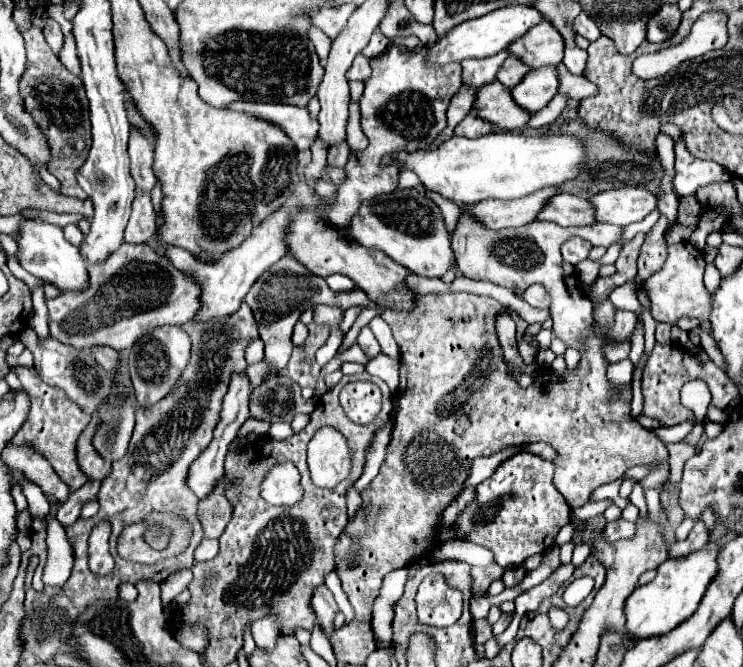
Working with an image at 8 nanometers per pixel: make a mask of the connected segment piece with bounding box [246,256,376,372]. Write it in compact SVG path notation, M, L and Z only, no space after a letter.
M284 256L260 280L256 280L256 284L252 286L252 290L246 296L246 304L252 308L254 318L258 322L260 338L266 344L266 360L272 366L276 366L278 372L290 360L290 354L294 348L292 330L304 310L314 308L318 304L340 304L344 310L348 310L354 304L360 304L366 308L376 307L376 304L368 298L368 294L364 294L364 290L350 292L348 296L340 296L340 300L336 300L336 296L332 296L332 290L326 284L326 280L308 272L308 268L304 268L300 262L292 260L292 256Z

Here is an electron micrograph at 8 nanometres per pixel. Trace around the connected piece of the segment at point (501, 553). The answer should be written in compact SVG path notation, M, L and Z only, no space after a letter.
M526 450L516 452L488 480L476 486L474 502L452 524L456 538L486 544L502 568L520 566L526 558L546 552L554 544L558 530L570 522L570 506L552 484L552 476L552 462Z

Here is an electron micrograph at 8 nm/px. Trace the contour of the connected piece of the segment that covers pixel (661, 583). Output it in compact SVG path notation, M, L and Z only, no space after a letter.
M708 544L700 552L694 552L686 558L668 558L664 564L660 564L656 578L644 586L638 586L628 596L624 606L624 618L626 618L624 632L638 642L644 638L662 636L674 630L686 618L690 618L696 612L708 584L716 576L718 552L720 548L716 544Z

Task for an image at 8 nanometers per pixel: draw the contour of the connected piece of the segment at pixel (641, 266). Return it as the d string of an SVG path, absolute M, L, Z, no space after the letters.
M662 214L642 244L642 252L638 258L638 274L636 274L638 286L642 286L642 280L648 278L654 270L658 270L660 264L664 264L664 256L666 256L664 232L666 230L668 230L668 218Z

